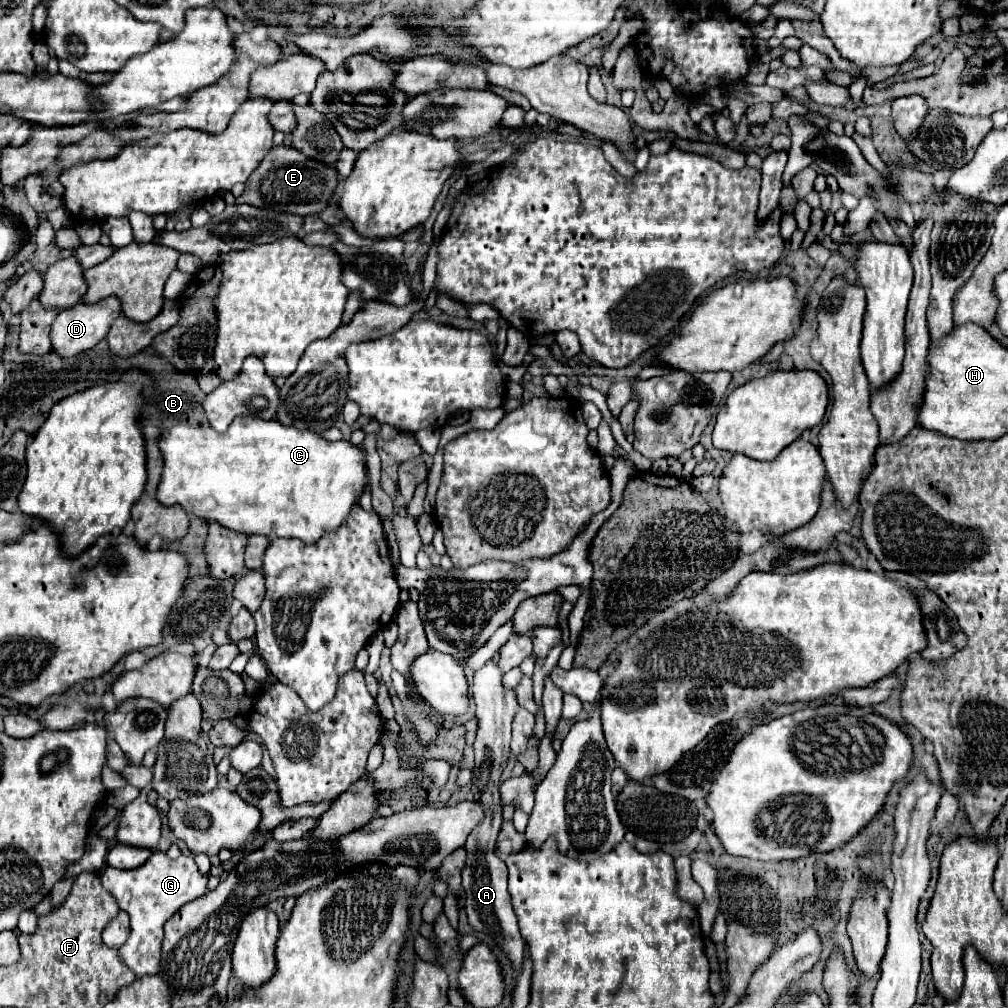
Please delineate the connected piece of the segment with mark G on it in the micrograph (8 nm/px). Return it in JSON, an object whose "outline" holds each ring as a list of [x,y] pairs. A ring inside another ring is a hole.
{"outline":[[[155,851],[149,861],[137,869],[115,869],[105,867],[99,875],[101,885],[117,899],[119,907],[131,917],[131,935],[127,943],[119,949],[121,961],[135,973],[137,979],[145,975],[155,975],[159,967],[159,947],[157,935],[163,933],[163,923],[187,901],[203,897],[207,893],[209,875],[201,873],[193,857],[181,855],[179,859],[169,859],[165,853]]]}

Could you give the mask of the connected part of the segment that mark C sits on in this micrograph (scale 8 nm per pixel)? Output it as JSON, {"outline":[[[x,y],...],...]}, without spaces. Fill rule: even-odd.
{"outline":[[[251,415],[237,417],[225,433],[217,433],[215,429],[211,429],[207,425],[203,425],[203,427],[181,427],[181,425],[177,425],[173,429],[167,429],[165,433],[161,433],[161,453],[163,453],[165,465],[163,465],[163,477],[159,483],[159,491],[157,491],[159,503],[163,503],[163,505],[179,503],[185,507],[187,513],[193,513],[193,515],[203,517],[207,521],[221,523],[223,527],[229,527],[229,529],[245,533],[245,535],[265,535],[269,539],[295,537],[295,539],[301,539],[303,543],[309,543],[309,545],[317,543],[325,533],[341,527],[341,523],[349,517],[353,505],[357,505],[359,497],[363,495],[363,491],[369,483],[367,459],[365,459],[365,451],[361,445],[353,445],[351,441],[327,441],[313,431],[305,431],[305,429],[297,429],[297,427],[285,427],[279,421],[265,421],[265,419],[251,417]]]}

